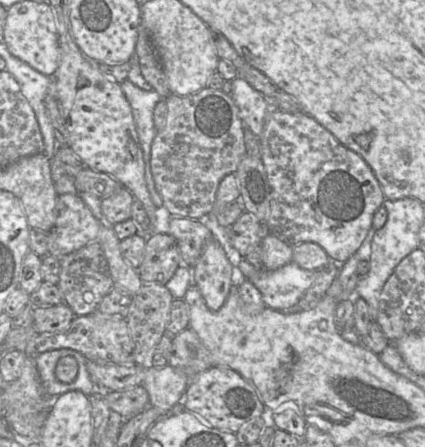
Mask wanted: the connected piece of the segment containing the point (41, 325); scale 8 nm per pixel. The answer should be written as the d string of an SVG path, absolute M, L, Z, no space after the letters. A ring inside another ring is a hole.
M63 302L53 306L34 306L33 316L37 333L59 333L69 327L76 315Z

